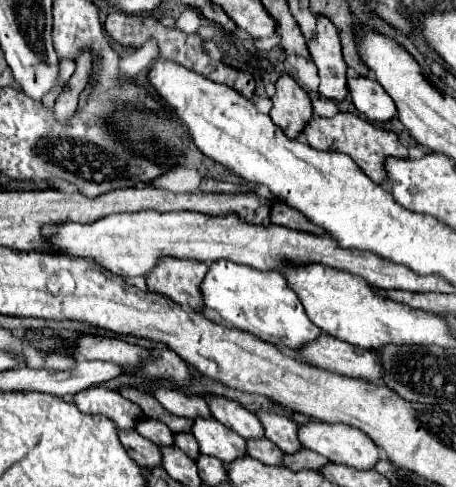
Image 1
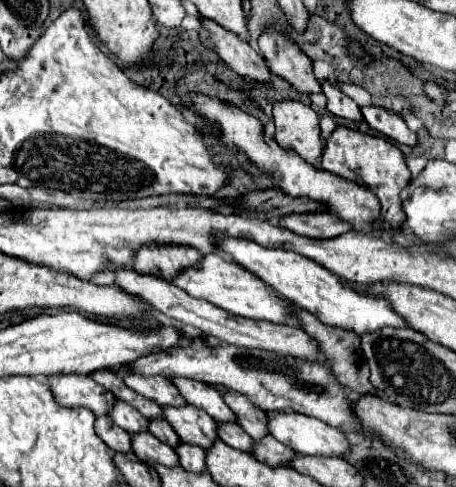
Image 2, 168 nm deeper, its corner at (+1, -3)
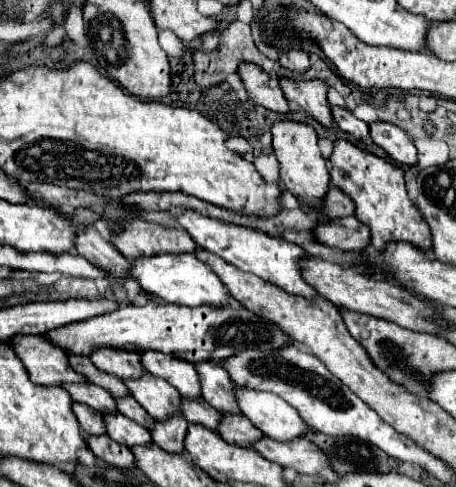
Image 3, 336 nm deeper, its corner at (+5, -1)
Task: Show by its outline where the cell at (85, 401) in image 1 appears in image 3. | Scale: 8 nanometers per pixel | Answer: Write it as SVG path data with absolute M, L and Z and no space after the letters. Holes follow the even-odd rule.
M17 335L9 339L15 353L29 369L31 381L43 387L63 387L69 383L89 383L89 379L71 369L67 355L41 335Z

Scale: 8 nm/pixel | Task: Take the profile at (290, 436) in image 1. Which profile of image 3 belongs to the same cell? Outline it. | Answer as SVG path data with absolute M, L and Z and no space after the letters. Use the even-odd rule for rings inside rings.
M199 363L197 373L201 377L201 389L205 393L205 401L215 407L219 413L231 413L237 415L241 413L235 393L233 393L233 383L229 379L229 373L221 369L217 363Z

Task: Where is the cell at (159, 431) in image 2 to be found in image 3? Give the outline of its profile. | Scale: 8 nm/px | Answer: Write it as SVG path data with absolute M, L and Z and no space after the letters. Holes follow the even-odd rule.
M125 397L125 399L117 399L117 407L125 417L131 417L133 421L137 421L139 425L143 425L145 429L153 429L155 421L153 417L149 417L149 413L133 399L133 397Z

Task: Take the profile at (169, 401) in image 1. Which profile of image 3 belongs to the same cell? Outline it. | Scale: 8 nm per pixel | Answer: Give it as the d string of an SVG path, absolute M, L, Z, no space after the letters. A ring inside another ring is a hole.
M97 349L95 353L91 353L91 361L97 365L97 369L111 373L123 381L139 379L147 373L137 353L121 349Z

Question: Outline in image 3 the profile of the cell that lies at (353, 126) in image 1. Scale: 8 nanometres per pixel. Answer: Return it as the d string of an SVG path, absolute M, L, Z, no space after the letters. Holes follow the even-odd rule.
M347 139L335 141L335 149L329 161L333 165L329 173L331 183L353 199L355 217L371 229L373 249L385 247L387 241L407 241L417 243L425 251L429 249L429 227L425 225L425 221L421 221L421 213L417 213L417 207L409 199L403 171L397 165L355 147Z

